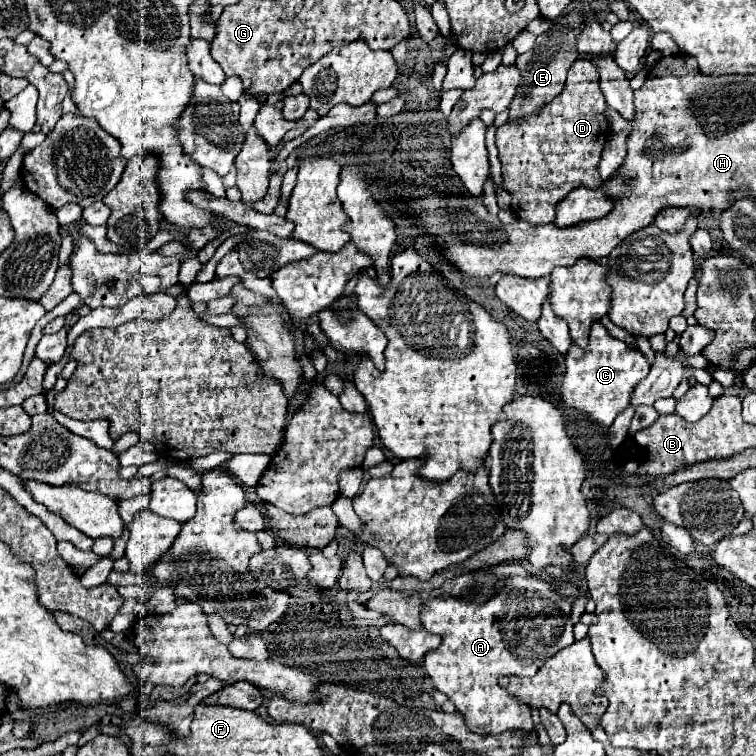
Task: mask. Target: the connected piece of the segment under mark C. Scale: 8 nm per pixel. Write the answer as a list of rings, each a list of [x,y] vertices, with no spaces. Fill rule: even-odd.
[[[594,322],[588,346],[582,350],[572,344],[566,354],[566,374],[560,392],[568,406],[574,406],[590,414],[596,422],[610,426],[618,412],[622,412],[630,404],[636,384],[648,376],[648,370],[648,358],[638,348],[616,340],[602,326],[602,322]]]

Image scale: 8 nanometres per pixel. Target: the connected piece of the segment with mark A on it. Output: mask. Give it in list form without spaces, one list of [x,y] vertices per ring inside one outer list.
[[[504,576],[502,588],[490,596],[484,604],[476,604],[462,598],[450,598],[450,600],[428,600],[420,608],[422,626],[442,636],[442,644],[436,650],[426,652],[424,656],[424,668],[428,676],[432,678],[436,690],[448,694],[448,698],[454,702],[456,710],[466,718],[466,724],[472,732],[478,734],[502,734],[506,730],[522,728],[532,730],[532,718],[530,718],[530,706],[516,700],[516,696],[510,696],[506,690],[498,686],[498,676],[502,674],[520,674],[520,676],[534,676],[536,670],[558,650],[570,646],[574,642],[572,636],[572,620],[570,620],[570,600],[560,596],[550,588],[548,582],[544,582],[538,576]]]

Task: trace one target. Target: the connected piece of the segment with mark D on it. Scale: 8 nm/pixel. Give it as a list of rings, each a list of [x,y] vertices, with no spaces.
[[[577,59],[568,71],[566,88],[562,90],[560,96],[544,104],[536,114],[526,114],[516,122],[508,120],[504,126],[496,130],[498,158],[502,162],[502,186],[512,196],[512,210],[520,220],[526,220],[530,224],[552,222],[556,202],[562,200],[568,192],[580,186],[590,190],[598,190],[602,186],[598,162],[604,144],[610,138],[604,110],[606,110],[606,100],[600,92],[598,68],[591,60]]]

